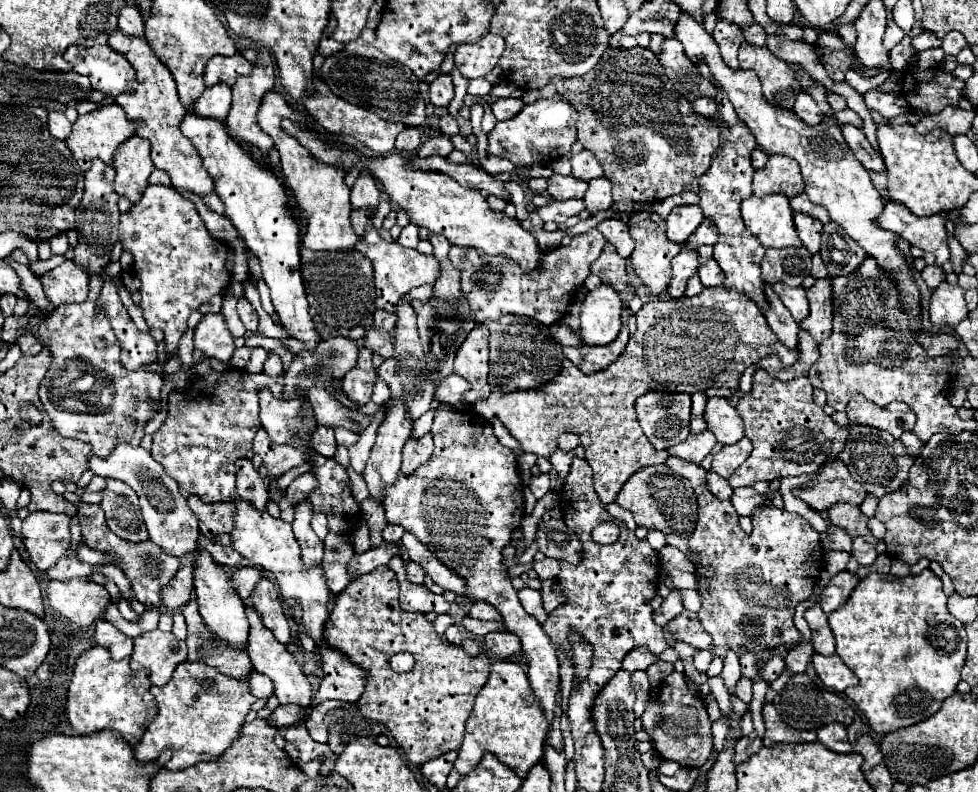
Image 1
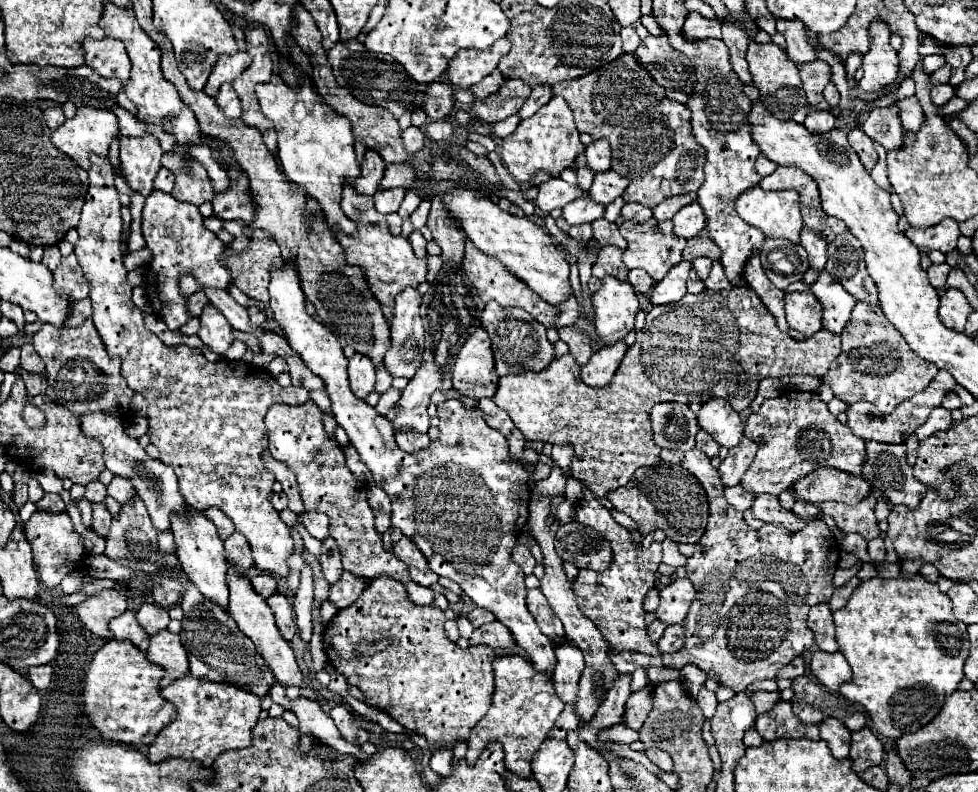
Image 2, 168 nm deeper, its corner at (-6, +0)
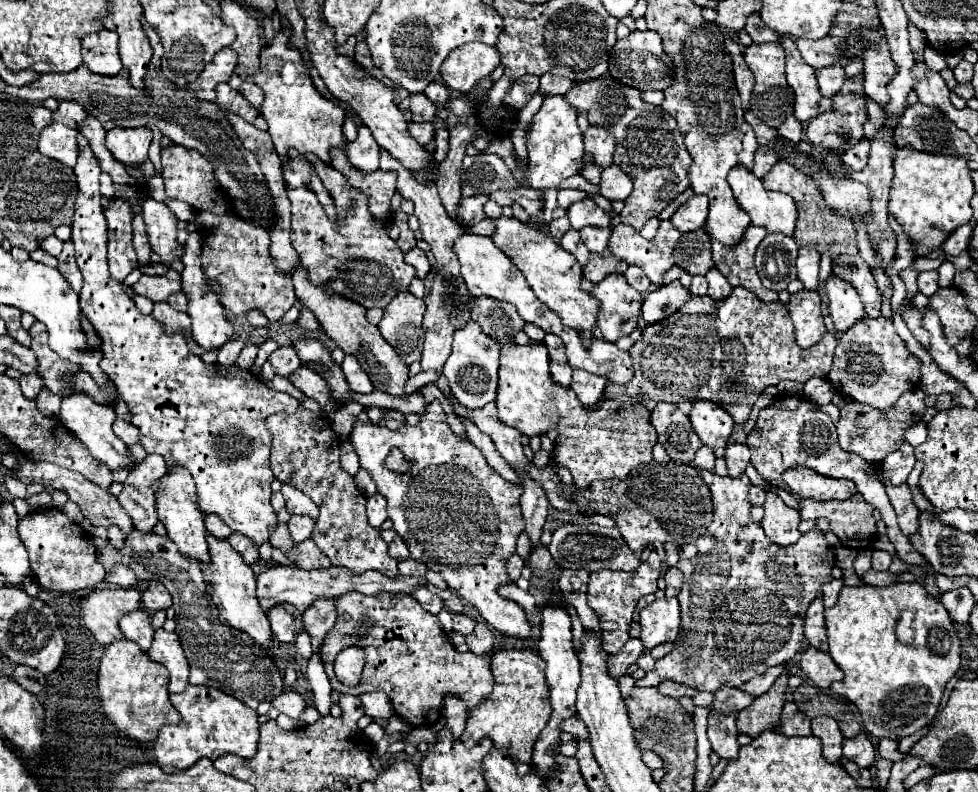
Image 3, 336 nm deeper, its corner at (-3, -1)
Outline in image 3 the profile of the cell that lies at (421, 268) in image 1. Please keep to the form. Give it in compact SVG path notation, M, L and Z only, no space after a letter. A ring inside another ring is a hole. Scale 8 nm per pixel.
M316 160L316 174L320 176L326 190L330 190L338 220L328 220L316 194L306 188L302 172L294 164L284 164L284 180L288 188L288 198L292 202L292 246L300 254L300 262L310 272L314 284L330 280L330 290L342 294L364 308L386 308L394 298L394 292L408 290L412 278L416 278L416 268L404 262L404 254L398 246L392 248L388 242L388 232L384 226L376 224L368 210L368 198L360 194L348 180L332 166Z

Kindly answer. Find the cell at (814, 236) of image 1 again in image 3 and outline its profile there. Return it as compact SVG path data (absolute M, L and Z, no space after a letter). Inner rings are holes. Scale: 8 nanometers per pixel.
M800 248L798 260L798 280L804 282L806 290L816 290L818 288L818 270L820 270L820 254L812 248Z

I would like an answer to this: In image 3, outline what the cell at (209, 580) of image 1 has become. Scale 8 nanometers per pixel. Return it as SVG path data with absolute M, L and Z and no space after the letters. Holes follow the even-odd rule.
M172 468L168 474L162 478L160 484L160 494L156 494L156 508L158 508L158 518L168 530L168 538L178 546L178 552L194 562L208 564L210 562L210 552L208 552L208 542L206 542L206 526L204 526L204 514L196 506L196 492L194 492L194 482L188 470L184 468Z

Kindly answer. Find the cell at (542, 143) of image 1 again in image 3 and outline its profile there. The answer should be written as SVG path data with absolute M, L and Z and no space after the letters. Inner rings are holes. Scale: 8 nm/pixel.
M562 96L544 98L544 104L538 110L538 114L534 116L530 130L528 130L526 168L518 162L518 158L514 154L518 170L522 170L530 188L538 188L538 190L558 188L564 178L570 178L580 172L582 156L584 156L584 138L582 138L582 132L578 130L576 114L578 114L576 108L572 104L568 104Z

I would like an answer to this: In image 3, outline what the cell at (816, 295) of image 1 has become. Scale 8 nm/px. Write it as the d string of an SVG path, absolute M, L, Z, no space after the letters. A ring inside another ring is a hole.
M828 276L824 284L824 292L828 296L828 314L838 332L848 330L860 318L866 318L858 292L842 278Z

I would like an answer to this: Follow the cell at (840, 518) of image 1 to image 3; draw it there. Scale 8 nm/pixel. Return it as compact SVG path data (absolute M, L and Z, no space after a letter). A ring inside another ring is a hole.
M860 494L850 500L838 502L818 502L818 500L800 500L802 520L826 518L830 530L842 540L844 546L866 550L872 546L876 536L876 520L872 516L872 506L860 498Z

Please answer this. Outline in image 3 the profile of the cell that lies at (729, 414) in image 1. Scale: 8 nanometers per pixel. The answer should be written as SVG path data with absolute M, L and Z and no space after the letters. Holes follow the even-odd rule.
M706 400L694 402L694 408L690 412L690 422L702 444L710 446L712 450L726 448L728 438L734 430L732 416L724 408Z

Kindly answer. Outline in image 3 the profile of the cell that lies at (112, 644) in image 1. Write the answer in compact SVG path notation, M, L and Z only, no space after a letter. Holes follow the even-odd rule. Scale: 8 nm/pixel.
M134 610L128 612L126 616L120 618L118 622L124 638L136 642L140 646L140 650L148 650L152 636L154 636L154 628L150 626L150 612L146 610Z

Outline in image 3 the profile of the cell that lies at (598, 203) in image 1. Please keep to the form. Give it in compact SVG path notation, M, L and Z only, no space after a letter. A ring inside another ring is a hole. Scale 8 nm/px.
M618 166L604 168L602 180L600 180L598 186L600 186L600 196L608 198L610 202L626 200L632 192L632 180Z

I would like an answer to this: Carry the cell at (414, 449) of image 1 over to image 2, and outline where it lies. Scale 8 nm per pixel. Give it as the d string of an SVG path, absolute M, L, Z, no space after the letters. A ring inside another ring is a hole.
M399 429L399 431L395 431L395 441L399 443L399 449L411 453L411 451L419 451L419 449L427 447L431 439L427 433L417 433L413 429Z

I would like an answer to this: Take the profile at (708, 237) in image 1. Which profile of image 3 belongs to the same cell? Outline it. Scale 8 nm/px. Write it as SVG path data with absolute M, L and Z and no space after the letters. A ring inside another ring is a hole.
M706 230L682 234L674 248L674 258L676 258L676 264L688 270L690 274L706 274L714 266L710 238Z

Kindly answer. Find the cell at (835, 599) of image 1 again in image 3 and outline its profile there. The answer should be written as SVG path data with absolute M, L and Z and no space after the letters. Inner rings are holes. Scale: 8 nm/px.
M844 578L832 580L832 582L828 582L828 584L824 584L824 586L822 586L822 590L824 590L822 600L824 600L824 606L826 606L826 608L830 608L832 604L836 604L838 594L840 594L840 590L842 590L842 586L844 586Z

